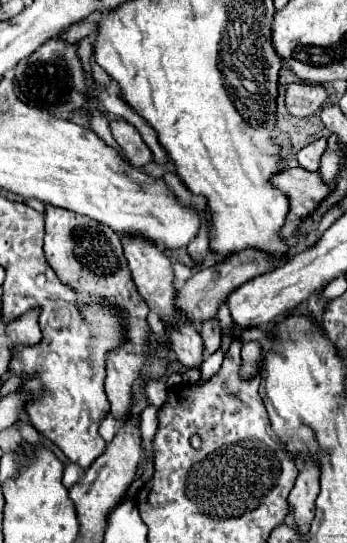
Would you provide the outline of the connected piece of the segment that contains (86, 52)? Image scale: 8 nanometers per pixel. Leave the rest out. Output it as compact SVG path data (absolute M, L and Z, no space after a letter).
M84 37L84 39L80 39L78 41L78 55L80 55L80 59L82 59L82 65L84 65L84 69L90 73L90 55L92 55L92 43L90 43L90 39L88 37Z

